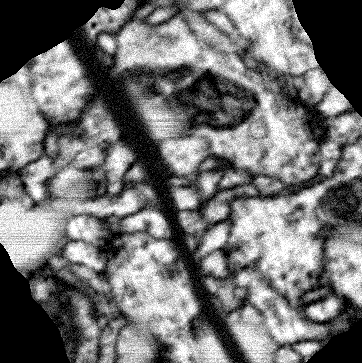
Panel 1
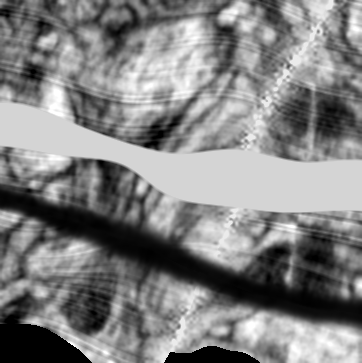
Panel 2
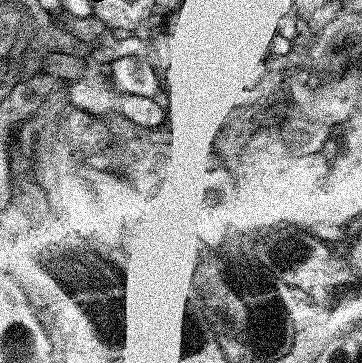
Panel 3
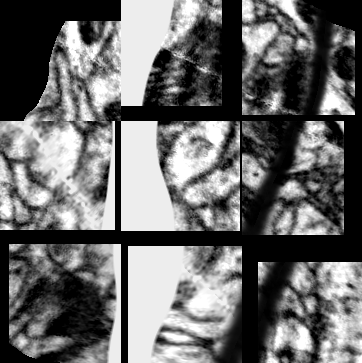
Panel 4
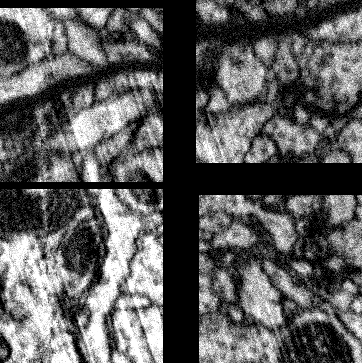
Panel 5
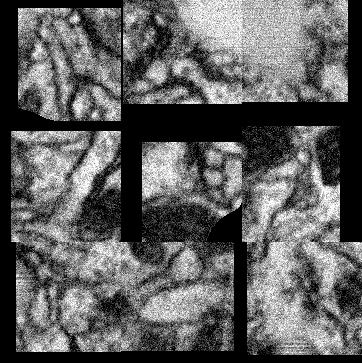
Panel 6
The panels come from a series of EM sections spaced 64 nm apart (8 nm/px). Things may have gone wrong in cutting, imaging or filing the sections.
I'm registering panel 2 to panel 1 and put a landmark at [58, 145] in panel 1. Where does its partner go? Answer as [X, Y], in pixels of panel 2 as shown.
[340, 55]

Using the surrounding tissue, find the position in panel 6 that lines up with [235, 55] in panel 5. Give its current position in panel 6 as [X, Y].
[82, 320]

